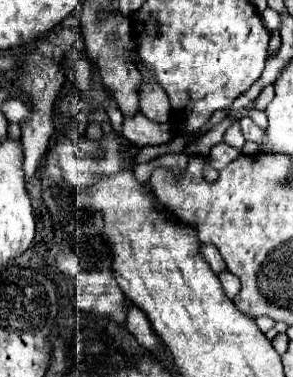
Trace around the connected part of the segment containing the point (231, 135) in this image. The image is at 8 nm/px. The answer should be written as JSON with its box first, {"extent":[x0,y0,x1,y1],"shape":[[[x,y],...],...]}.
{"extent":[222,123,244,151],"shape":[[[232,123],[232,125],[226,129],[226,133],[224,133],[224,137],[222,137],[222,143],[230,145],[230,147],[234,147],[234,149],[238,149],[238,151],[242,151],[244,137],[242,137],[242,133],[240,133],[238,123]]]}

